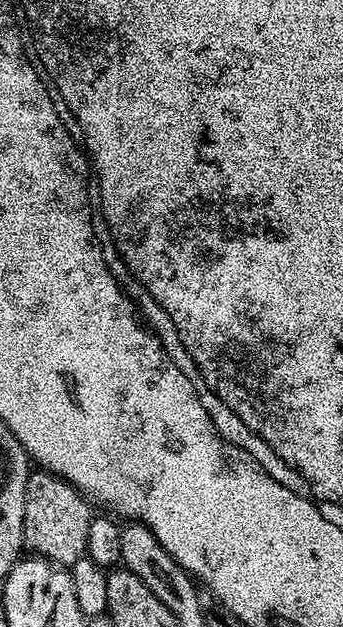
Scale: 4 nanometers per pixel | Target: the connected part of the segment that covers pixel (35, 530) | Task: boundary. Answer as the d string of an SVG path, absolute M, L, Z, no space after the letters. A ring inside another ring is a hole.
M48 471L30 472L25 492L23 507L24 544L29 545L36 556L53 562L55 565L68 567L80 557L86 556L87 531L95 516L89 510L90 502L84 493L80 493L69 481L56 477Z

